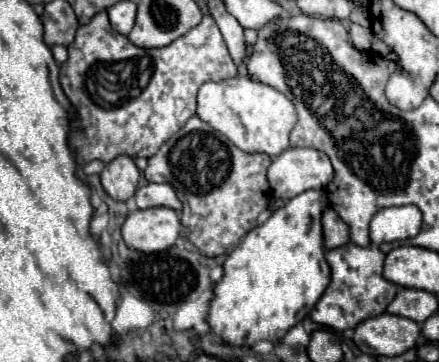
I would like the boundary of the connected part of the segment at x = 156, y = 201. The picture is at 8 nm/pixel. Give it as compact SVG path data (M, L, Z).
M148 184L144 188L138 188L134 194L138 208L156 208L166 206L176 212L182 212L182 202L178 200L176 192L168 184Z

